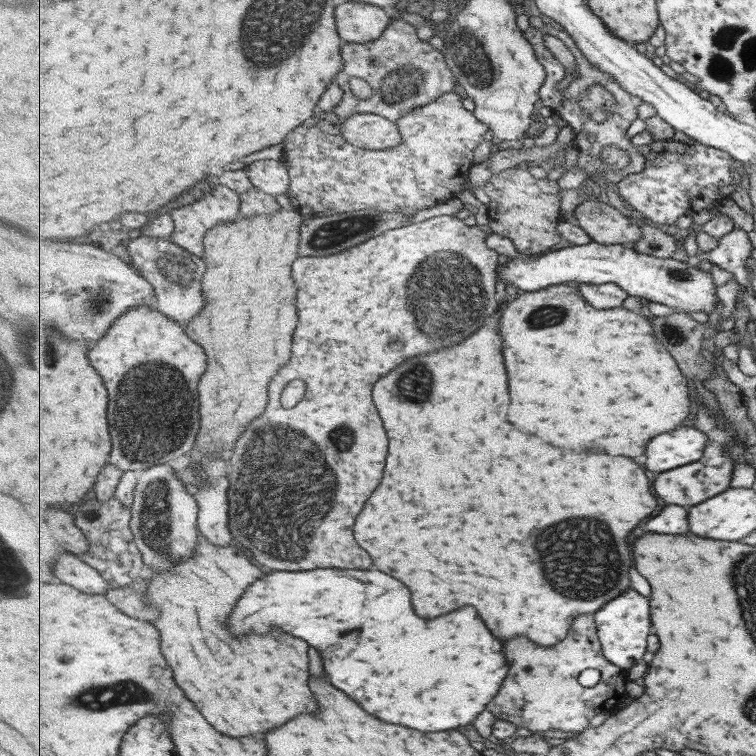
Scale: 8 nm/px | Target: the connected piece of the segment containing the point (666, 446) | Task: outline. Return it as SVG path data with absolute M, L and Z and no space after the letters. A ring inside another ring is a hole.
M695 426L693 428L679 428L677 432L669 432L669 434L657 436L657 440L653 440L649 444L649 448L647 448L645 468L653 470L653 472L667 472L697 462L705 455L708 442L708 434L697 430Z

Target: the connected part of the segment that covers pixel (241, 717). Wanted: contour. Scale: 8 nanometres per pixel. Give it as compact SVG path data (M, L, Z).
M201 533L199 548L193 558L187 558L189 564L175 564L181 568L173 568L169 572L148 571L149 590L145 601L157 605L161 616L153 625L161 631L162 650L173 669L176 683L185 691L189 700L201 708L205 718L227 736L243 738L253 734L267 734L269 730L281 728L291 722L299 714L315 714L319 704L315 702L315 694L311 690L309 666L311 658L307 654L309 644L305 640L283 634L279 628L273 630L273 636L243 636L233 638L227 630L227 618L245 592L245 588L257 582L265 575L265 570L253 564L253 554L247 554L235 546L221 548L211 544Z

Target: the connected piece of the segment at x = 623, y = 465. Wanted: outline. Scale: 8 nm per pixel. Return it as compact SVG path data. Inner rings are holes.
M495 324L481 328L477 336L467 338L459 346L407 360L401 368L397 368L397 372L391 372L389 376L377 382L373 398L381 412L381 418L385 420L385 428L389 428L391 448L389 448L385 480L381 482L381 488L377 488L377 492L373 494L373 500L369 500L369 504L365 506L365 512L361 512L361 520L357 520L355 528L357 542L373 556L377 568L389 572L389 576L397 576L397 580L405 580L411 592L415 594L419 592L419 596L413 598L413 604L417 604L417 612L421 612L421 616L437 618L453 610L459 610L463 606L475 606L481 612L481 616L485 616L485 622L489 624L489 628L493 628L493 634L497 638L511 640L517 636L527 636L539 646L552 648L569 636L569 630L577 616L595 614L613 598L616 599L631 588L629 570L633 566L633 552L629 546L629 534L645 518L655 516L655 512L659 510L659 502L651 492L651 480L645 468L641 468L627 456L563 452L551 444L545 444L541 438L513 430L513 426L507 420L509 402L511 402L509 378L503 360L501 334Z

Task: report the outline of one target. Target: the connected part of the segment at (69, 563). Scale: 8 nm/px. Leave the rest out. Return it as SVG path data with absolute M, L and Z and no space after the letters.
M66 551L54 563L54 573L61 582L70 584L85 594L106 594L109 590L107 579L87 564L79 555Z

